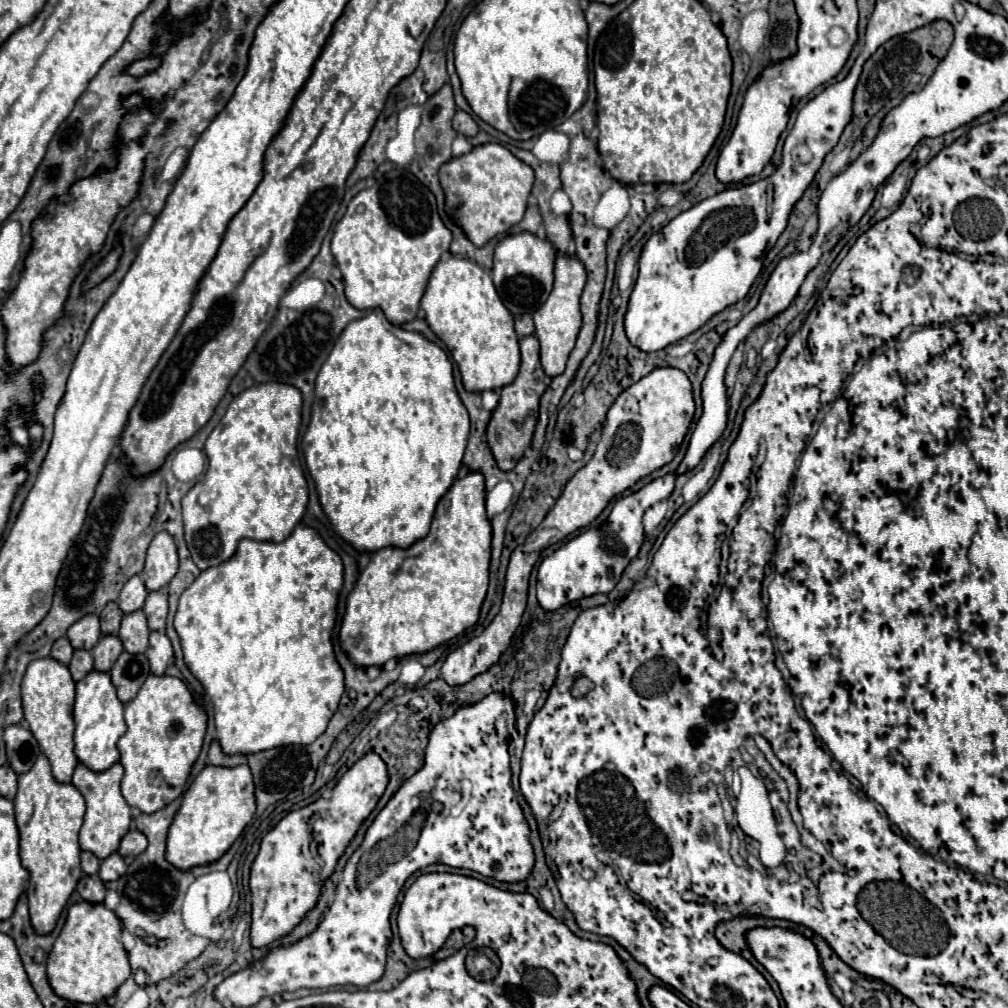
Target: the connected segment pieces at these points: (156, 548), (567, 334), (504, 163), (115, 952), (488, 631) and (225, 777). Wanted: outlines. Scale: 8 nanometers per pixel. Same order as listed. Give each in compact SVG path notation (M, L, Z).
M162 531L158 533L146 553L146 565L144 571L140 573L140 579L144 581L148 591L158 591L164 589L170 579L178 571L178 553L172 537Z
M558 255L554 267L554 289L546 303L534 313L536 337L540 341L540 363L548 377L556 377L564 371L566 359L574 349L578 331L582 327L582 313L580 313L580 295L586 283L586 269L584 265L570 255Z
M498 143L478 145L470 153L450 159L440 167L438 177L446 195L448 217L476 247L486 245L490 239L506 233L512 225L522 221L534 183L532 167L516 159Z
M80 901L68 909L64 929L60 931L48 961L48 983L52 991L72 1003L100 1003L132 975L128 953L120 943L120 919L104 905Z
M514 549L510 555L510 563L508 563L508 571L506 571L506 585L504 585L504 599L502 599L502 607L498 611L498 615L494 617L494 621L484 629L482 635L470 639L466 645L458 647L456 651L452 651L444 665L442 665L442 679L448 685L464 685L468 681L472 681L476 675L484 673L486 669L490 669L500 655L504 653L504 649L508 647L514 631L520 625L524 607L526 607L526 591L528 591L528 577L530 571L534 567L534 563L538 561L538 553L524 553L520 549Z
M206 765L184 793L182 803L168 829L166 861L180 871L218 861L240 837L244 827L250 823L254 811L254 783L248 767L240 765L230 769Z

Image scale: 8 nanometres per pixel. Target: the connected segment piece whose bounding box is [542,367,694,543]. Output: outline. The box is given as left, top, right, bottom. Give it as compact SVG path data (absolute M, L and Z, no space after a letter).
M654 369L650 375L622 391L602 425L602 437L596 445L594 457L568 481L560 499L542 521L542 527L554 527L558 531L550 543L590 525L606 509L610 499L630 489L638 479L670 463L674 459L674 451L678 451L684 435L688 433L692 417L692 385L680 369Z

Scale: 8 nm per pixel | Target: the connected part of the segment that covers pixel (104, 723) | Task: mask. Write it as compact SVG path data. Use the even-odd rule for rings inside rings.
M90 671L80 683L76 683L74 723L76 723L74 753L78 761L96 773L110 769L120 759L116 743L126 731L126 723L124 723L124 705L118 701L116 689L112 687L108 673Z

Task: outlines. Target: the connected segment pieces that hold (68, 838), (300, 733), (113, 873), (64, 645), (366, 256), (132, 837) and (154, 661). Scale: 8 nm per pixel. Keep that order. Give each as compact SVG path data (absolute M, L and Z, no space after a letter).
M40 755L32 769L18 777L14 807L16 825L20 831L20 859L22 867L30 873L30 885L26 889L30 901L30 921L38 935L48 935L56 927L68 897L82 877L78 831L86 811L84 797L76 787L72 787L72 783L56 783L48 759Z
M298 525L288 539L282 543L270 543L270 541L254 541L254 539L242 539L238 545L238 551L234 557L224 561L218 567L210 567L200 573L200 577L180 595L178 601L178 611L174 615L174 629L180 637L184 661L192 675L202 683L208 699L214 705L214 723L216 723L216 739L226 755L236 755L236 753L258 753L266 751L272 747L284 747L284 745L308 745L314 739L318 739L324 729L328 727L330 717L334 715L340 697L344 693L344 673L340 671L340 665L334 659L332 651L332 627L336 619L336 601L338 593L342 589L342 579L344 579L344 567L340 557L322 541L316 529Z
M112 853L110 857L106 857L102 863L100 863L100 879L104 881L104 883L108 883L108 881L116 881L118 877L122 877L124 875L124 871L126 871L126 863L124 863L124 859L118 855L118 853Z
M60 637L60 639L54 643L50 657L56 659L58 663L62 663L62 665L68 665L70 659L72 659L72 653L74 653L74 649L72 649L72 645L68 643L68 639L66 639L66 637Z
M392 169L360 191L348 205L344 217L336 223L332 235L332 255L342 271L344 295L360 311L382 309L386 319L400 327L418 315L420 299L434 265L448 251L452 233L444 227L436 211L436 199L408 169Z
M130 831L130 833L124 835L118 853L124 859L134 859L134 857L138 857L146 849L146 845L148 845L148 841L146 841L146 837L140 831Z
M152 631L150 633L150 647L146 651L146 657L150 661L150 671L152 675L164 675L168 663L172 661L174 653L172 653L172 645L170 639L164 633Z

